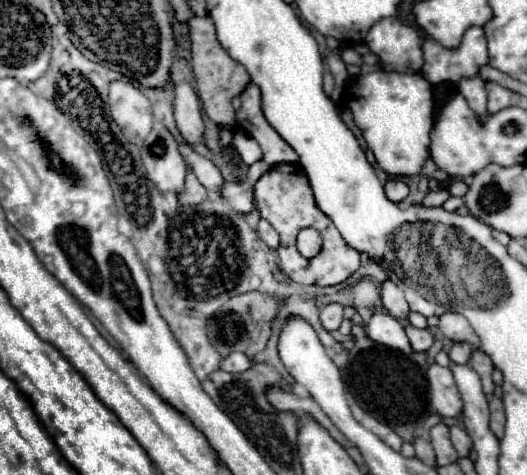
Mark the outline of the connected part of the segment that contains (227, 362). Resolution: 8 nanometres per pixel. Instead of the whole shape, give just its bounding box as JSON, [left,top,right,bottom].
[221,353,253,373]

